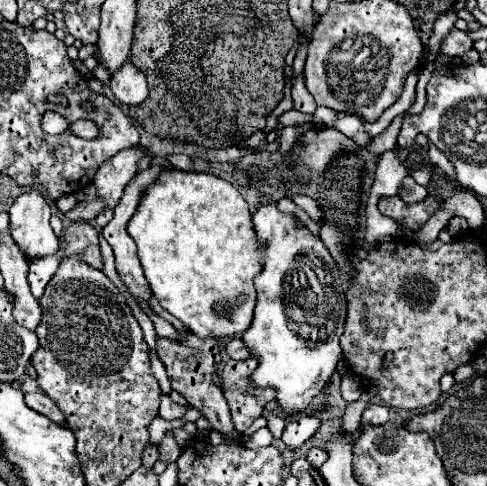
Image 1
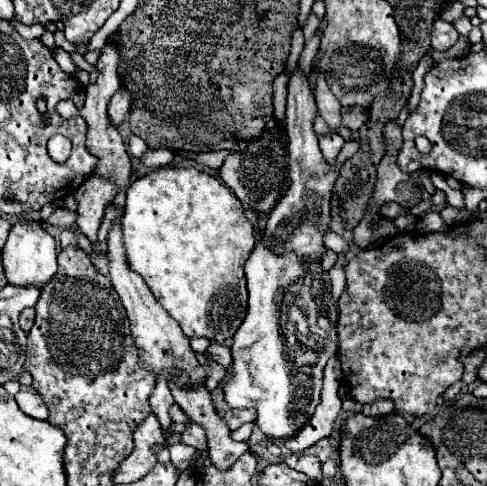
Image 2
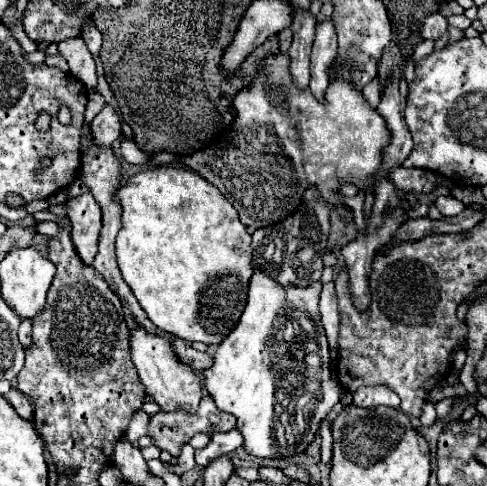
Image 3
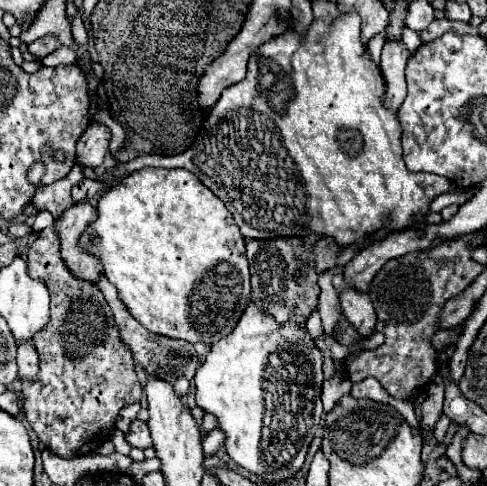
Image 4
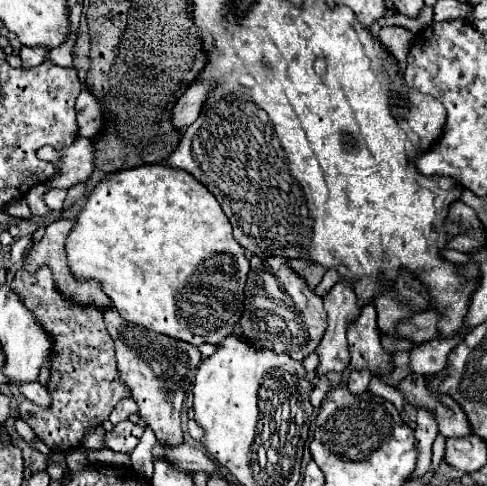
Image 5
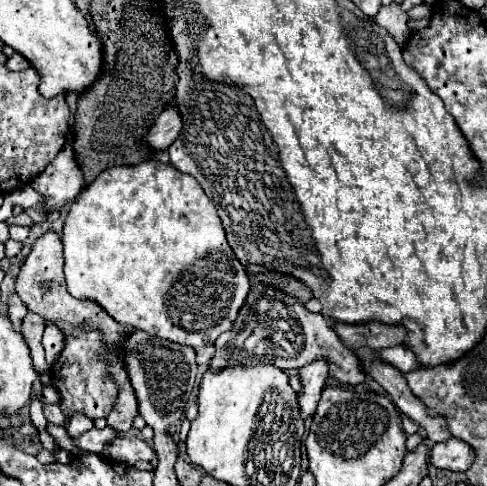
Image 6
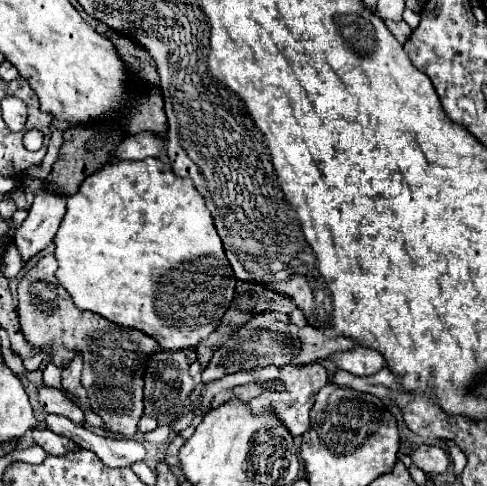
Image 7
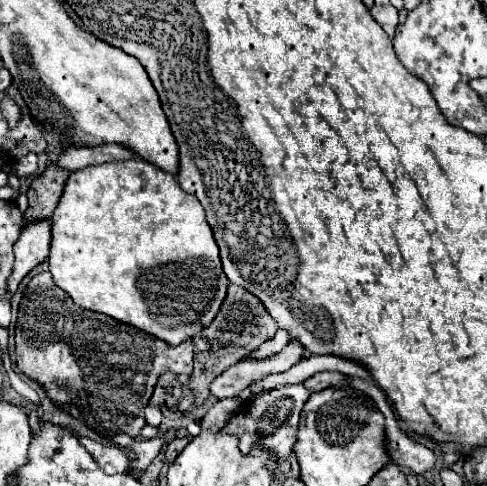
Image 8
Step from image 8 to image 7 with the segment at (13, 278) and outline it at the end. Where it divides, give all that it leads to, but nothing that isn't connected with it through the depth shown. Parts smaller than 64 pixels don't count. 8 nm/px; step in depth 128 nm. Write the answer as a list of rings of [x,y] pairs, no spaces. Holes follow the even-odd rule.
[[[22,180],[22,184],[26,182],[34,186],[36,198],[32,208],[28,210],[28,218],[22,222],[22,226],[16,228],[14,234],[14,244],[18,248],[22,264],[26,264],[32,256],[36,256],[40,250],[52,244],[60,220],[66,212],[66,196],[56,196],[56,192],[44,190],[44,180]]]

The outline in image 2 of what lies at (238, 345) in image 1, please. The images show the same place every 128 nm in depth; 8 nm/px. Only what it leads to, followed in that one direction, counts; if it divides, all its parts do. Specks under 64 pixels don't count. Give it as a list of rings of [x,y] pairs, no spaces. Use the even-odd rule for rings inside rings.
[[[210,344],[208,350],[206,350],[206,354],[210,356],[210,360],[214,360],[216,364],[220,364],[224,368],[232,362],[232,356],[228,354],[228,348],[226,346],[220,346],[220,344]]]

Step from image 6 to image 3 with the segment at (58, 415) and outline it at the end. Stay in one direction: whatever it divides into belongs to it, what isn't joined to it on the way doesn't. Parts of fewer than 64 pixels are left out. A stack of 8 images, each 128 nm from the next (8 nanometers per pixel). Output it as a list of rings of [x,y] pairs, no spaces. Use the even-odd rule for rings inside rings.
[[[22,320],[20,322],[18,336],[20,336],[20,344],[24,346],[24,350],[28,350],[32,346],[32,320]]]

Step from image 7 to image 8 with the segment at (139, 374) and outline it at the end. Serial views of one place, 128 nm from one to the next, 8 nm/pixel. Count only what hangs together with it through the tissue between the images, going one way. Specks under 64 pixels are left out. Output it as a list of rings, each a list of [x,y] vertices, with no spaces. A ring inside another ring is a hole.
[[[48,272],[34,276],[22,296],[18,322],[16,322],[16,366],[18,370],[38,382],[44,390],[56,382],[62,388],[74,392],[74,404],[82,410],[84,422],[102,436],[128,434],[136,438],[146,426],[144,408],[150,402],[154,386],[164,372],[192,374],[192,342],[184,340],[178,346],[168,346],[164,340],[126,326],[110,316],[84,310],[72,302],[72,298],[60,290]]]

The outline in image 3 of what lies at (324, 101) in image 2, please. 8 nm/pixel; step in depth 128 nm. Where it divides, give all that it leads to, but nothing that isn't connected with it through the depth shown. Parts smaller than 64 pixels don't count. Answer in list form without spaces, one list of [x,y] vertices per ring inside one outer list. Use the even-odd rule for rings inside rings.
[[[328,18],[324,22],[316,24],[316,40],[312,46],[312,60],[310,60],[310,90],[312,94],[322,100],[324,90],[328,86],[328,66],[334,62],[338,50],[338,40],[336,40],[336,30],[334,22]]]

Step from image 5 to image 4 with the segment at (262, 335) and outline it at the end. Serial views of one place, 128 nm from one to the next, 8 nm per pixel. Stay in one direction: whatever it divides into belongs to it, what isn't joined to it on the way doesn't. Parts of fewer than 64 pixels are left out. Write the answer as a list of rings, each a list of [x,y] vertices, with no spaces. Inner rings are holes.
[[[312,236],[312,240],[246,240],[246,256],[252,274],[250,300],[254,304],[260,302],[278,324],[284,324],[288,314],[294,314],[298,324],[306,324],[318,308],[318,274],[314,270],[312,252],[316,240],[318,236]]]

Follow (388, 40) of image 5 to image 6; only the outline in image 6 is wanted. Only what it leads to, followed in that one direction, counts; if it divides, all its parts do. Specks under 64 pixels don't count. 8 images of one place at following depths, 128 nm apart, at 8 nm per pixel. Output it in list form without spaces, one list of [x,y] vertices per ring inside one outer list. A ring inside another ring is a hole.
[[[392,2],[390,6],[380,6],[380,12],[376,14],[374,20],[378,26],[384,26],[400,46],[404,46],[408,42],[408,38],[410,38],[410,30],[406,26],[408,16],[400,8],[400,4]]]

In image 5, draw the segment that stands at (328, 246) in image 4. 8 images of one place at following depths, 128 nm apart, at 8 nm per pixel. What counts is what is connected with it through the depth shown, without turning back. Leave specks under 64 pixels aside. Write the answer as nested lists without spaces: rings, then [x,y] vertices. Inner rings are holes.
[[[289,260],[288,265],[300,278],[304,278],[304,280],[308,282],[308,286],[310,286],[312,290],[320,284],[320,280],[322,280],[322,276],[324,276],[324,272],[326,272],[322,266],[316,266],[316,264],[304,262],[304,260]]]

